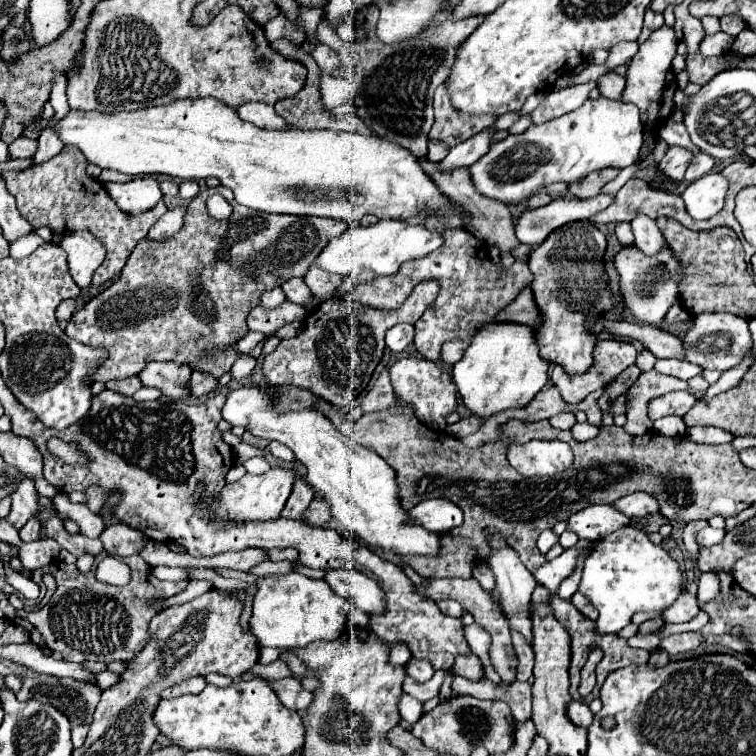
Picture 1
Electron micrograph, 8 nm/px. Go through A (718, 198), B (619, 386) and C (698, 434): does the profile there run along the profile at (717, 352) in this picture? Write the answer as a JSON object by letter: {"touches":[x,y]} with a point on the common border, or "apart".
{"A":"apart","B":"apart","C":"apart"}

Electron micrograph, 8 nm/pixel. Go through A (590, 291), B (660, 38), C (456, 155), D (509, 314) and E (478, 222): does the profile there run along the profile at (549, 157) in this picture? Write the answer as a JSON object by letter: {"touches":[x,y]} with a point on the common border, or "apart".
{"A":"apart","B":{"touches":[639,111]},"C":{"touches":[480,157]},"D":"apart","E":{"touches":[483,194]}}

